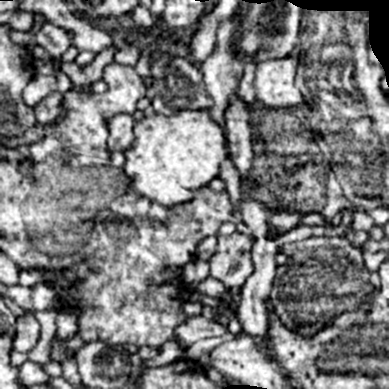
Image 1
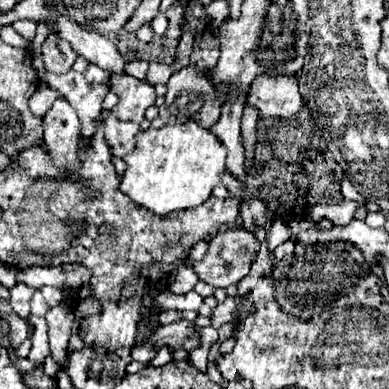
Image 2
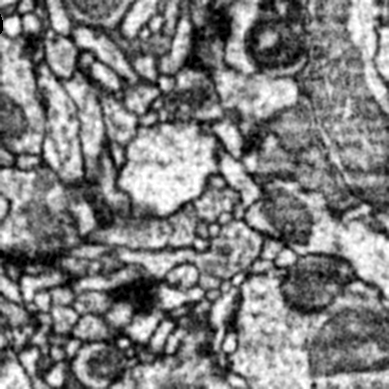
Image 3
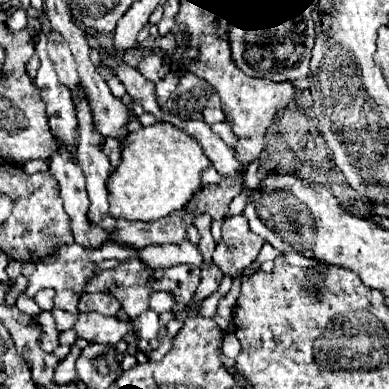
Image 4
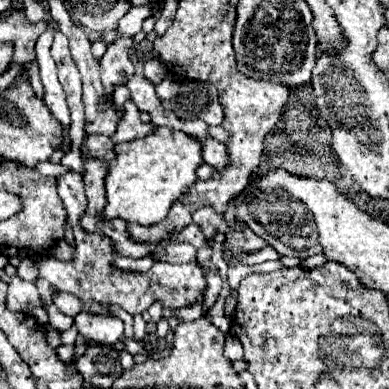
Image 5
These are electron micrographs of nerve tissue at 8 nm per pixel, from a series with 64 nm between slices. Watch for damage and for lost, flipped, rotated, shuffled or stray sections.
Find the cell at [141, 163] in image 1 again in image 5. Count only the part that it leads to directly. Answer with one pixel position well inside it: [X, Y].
[141, 184]

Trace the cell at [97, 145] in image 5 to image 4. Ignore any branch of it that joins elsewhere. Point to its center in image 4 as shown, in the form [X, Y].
[111, 148]

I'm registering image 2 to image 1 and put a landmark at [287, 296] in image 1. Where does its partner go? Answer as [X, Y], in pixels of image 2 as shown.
[283, 287]

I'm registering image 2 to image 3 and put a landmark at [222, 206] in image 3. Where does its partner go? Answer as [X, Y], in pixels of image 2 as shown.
[220, 212]

